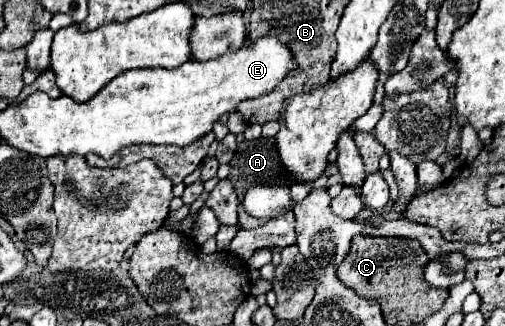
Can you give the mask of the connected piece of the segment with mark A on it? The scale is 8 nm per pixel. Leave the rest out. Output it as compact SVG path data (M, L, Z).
M258 138L240 146L230 160L228 178L234 182L236 190L248 190L252 186L292 186L292 178L282 166L276 150L276 142L268 138Z

